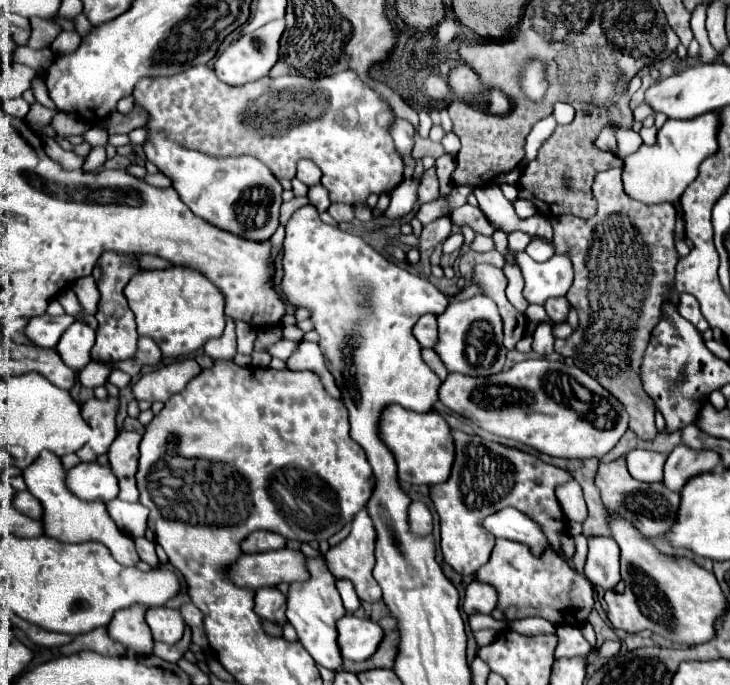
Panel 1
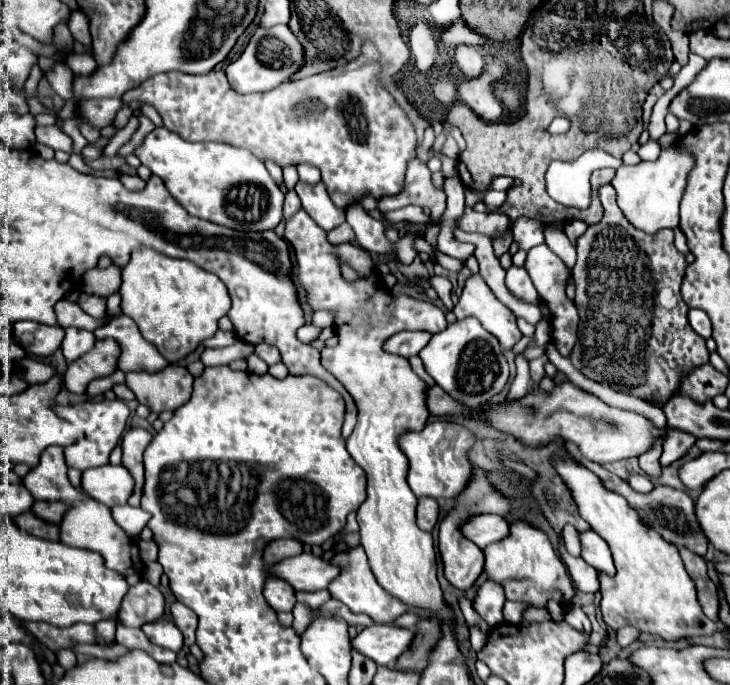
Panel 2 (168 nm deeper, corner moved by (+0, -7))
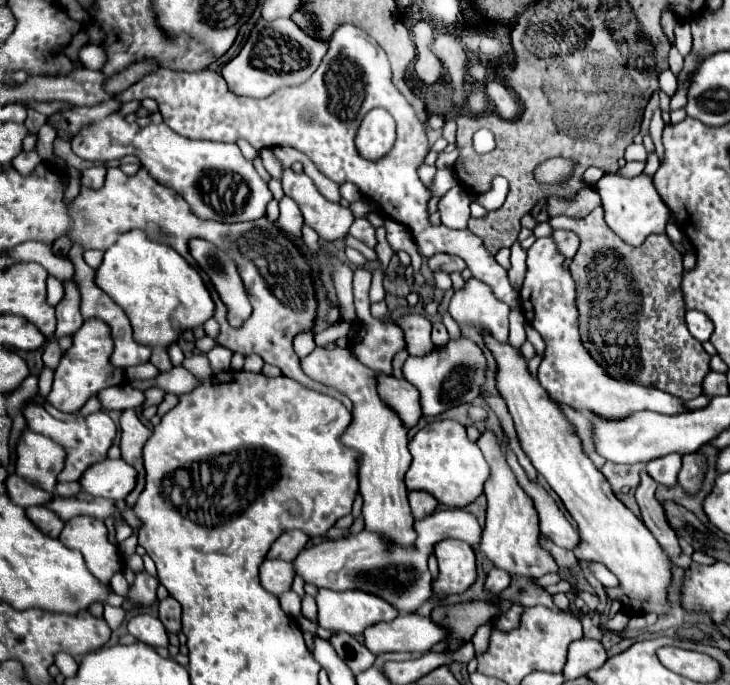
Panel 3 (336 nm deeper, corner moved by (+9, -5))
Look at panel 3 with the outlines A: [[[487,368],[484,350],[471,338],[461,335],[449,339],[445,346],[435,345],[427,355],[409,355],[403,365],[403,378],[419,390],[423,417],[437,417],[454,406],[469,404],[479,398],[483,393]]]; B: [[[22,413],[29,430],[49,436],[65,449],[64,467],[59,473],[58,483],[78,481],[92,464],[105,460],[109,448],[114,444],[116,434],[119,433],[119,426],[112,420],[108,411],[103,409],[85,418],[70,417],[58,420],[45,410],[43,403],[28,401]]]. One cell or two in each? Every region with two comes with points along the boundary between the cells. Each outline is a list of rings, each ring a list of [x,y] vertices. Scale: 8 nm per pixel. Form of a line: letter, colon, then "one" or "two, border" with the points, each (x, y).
A: one
B: one

